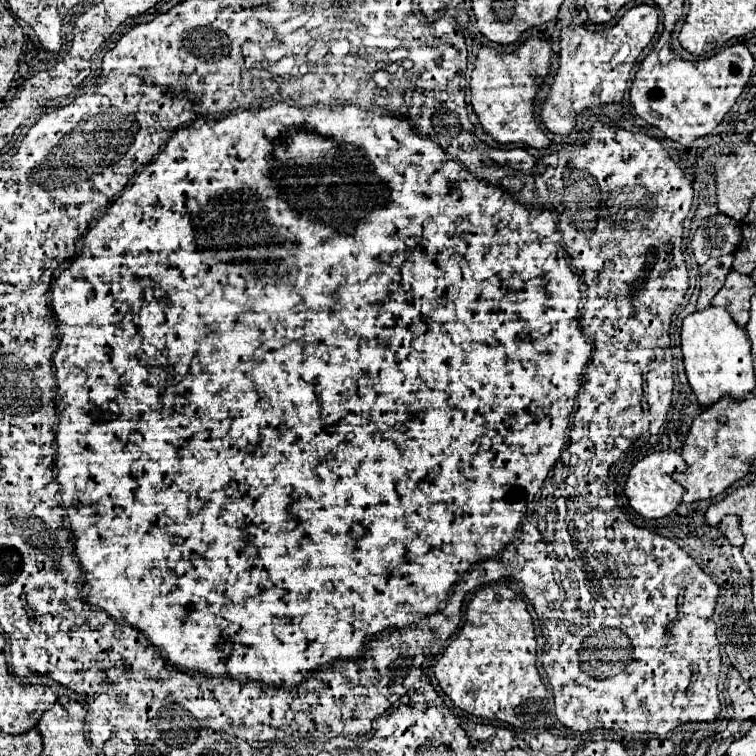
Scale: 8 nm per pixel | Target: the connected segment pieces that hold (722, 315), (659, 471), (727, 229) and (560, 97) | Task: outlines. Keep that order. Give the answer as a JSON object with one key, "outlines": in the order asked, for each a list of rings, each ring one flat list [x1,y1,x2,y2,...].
{"outlines":[[[705,308,683,318,681,350,685,374,699,404,711,406,723,396,743,400,755,390,755,372,751,364,751,342,725,308]],[[677,450,655,452,655,454,645,456,643,460,639,460,631,468,629,478,625,482,625,496,629,498,631,508,645,518,663,518,663,516,671,514,675,510,675,506,681,502,681,496,685,492,683,486,673,482,671,474,673,472,683,472,683,470,685,470,685,462,683,462,683,458,679,456]],[[713,214,701,222,695,230,691,248,699,264,705,264,709,256,729,254,737,250,739,242,739,222,729,220,725,214]],[[647,4,629,8,617,24,603,30,589,30,587,26,567,26,561,30,559,40,559,68,549,84,549,94,541,102,541,122,557,134,569,134,575,128,575,116,583,108,621,102,631,76,633,64,641,50,651,42,657,32,657,10]]]}

